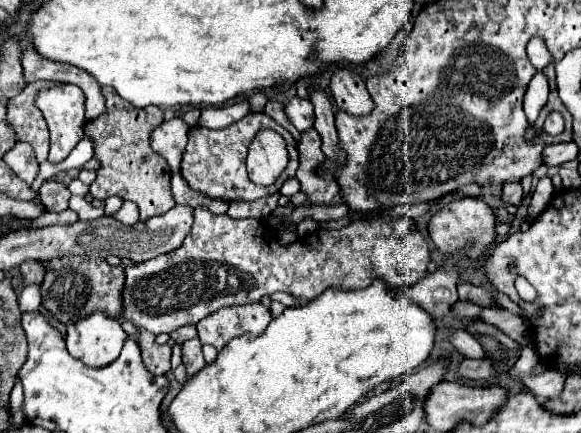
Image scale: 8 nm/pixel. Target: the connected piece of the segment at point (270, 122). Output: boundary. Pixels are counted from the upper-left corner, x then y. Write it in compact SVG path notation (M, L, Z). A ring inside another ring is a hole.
M249 113L247 117L243 117L241 121L225 127L225 129L207 129L207 127L193 127L189 133L189 143L187 149L183 153L183 161L181 161L181 175L183 179L189 183L189 187L201 195L207 195L209 199L221 199L221 201L257 201L259 197L267 197L271 193L277 193L281 189L281 185L289 179L295 177L299 165L299 153L297 153L297 143L291 137L291 133L281 127L275 119L271 119L267 113ZM263 127L275 129L277 133L281 133L287 141L287 149L289 149L289 165L287 169L281 173L281 177L269 185L269 187L261 187L255 185L245 171L245 157L247 157L247 147L253 141L255 133Z

